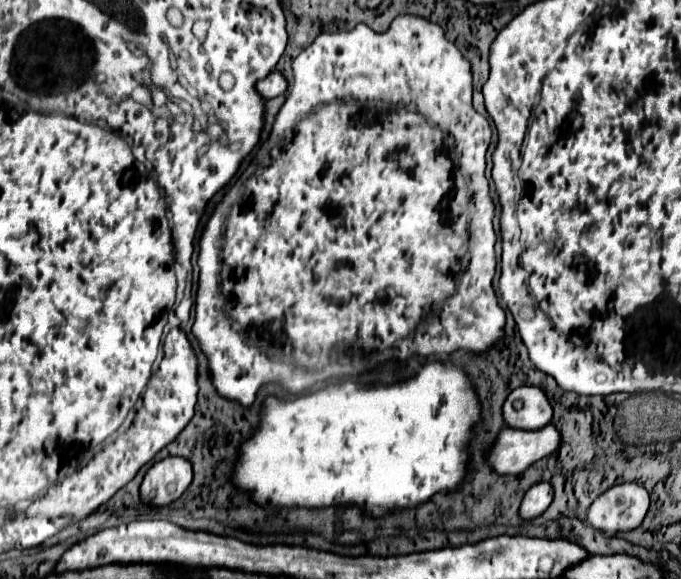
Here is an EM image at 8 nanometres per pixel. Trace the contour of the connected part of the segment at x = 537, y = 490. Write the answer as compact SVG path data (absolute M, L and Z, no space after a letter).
M538 482L536 486L530 486L530 490L526 492L522 506L520 506L520 516L524 520L536 518L540 512L544 512L548 508L550 502L552 502L552 484Z

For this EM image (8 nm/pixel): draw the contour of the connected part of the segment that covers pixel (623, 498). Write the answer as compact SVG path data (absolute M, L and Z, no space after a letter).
M632 482L616 484L612 490L606 490L592 502L586 522L606 534L618 534L626 530L634 530L644 520L650 498L642 486Z

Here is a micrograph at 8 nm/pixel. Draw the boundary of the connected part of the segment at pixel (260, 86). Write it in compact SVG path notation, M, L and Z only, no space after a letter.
M270 72L264 80L256 82L256 92L260 96L264 96L266 100L270 100L278 94L284 94L284 90L286 90L286 80L280 72Z

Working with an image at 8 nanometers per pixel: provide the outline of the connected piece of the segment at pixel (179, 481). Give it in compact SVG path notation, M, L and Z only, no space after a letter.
M170 456L156 462L144 476L140 496L146 504L166 506L182 496L192 482L192 464L186 458Z

